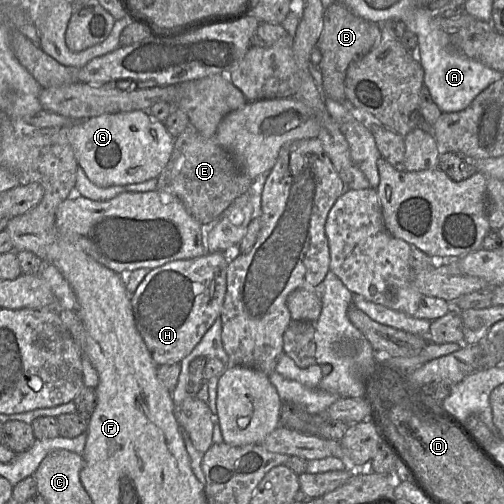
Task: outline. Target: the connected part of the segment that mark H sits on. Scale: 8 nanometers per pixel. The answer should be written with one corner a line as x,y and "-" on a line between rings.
238,244
237,248
229,248
224,252
168,262
150,269
135,292
131,294
130,302
136,328
158,366
180,362
191,353
207,330
220,317
227,291
227,268
230,261
239,254

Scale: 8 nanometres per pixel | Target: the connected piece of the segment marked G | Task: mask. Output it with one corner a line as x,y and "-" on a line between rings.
142,110
75,121
66,136
79,166
90,181
99,187
137,184
157,178
166,167
174,148
174,137
164,123
153,118
149,111

